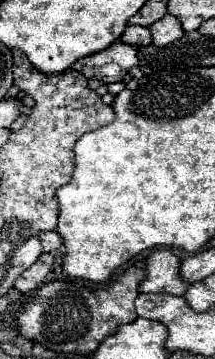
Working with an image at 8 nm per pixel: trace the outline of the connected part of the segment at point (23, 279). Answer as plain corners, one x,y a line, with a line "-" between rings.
42,253
38,257
38,261
26,271
22,273
18,279
16,279
16,289
22,293
22,295
30,295
34,293
36,289
40,289
44,285
44,279
48,275
48,271
52,269
54,265
54,257
50,253

